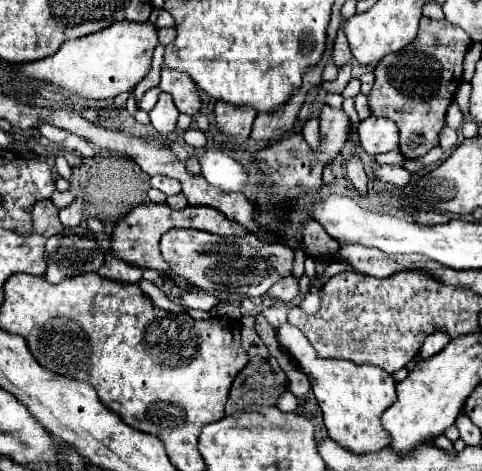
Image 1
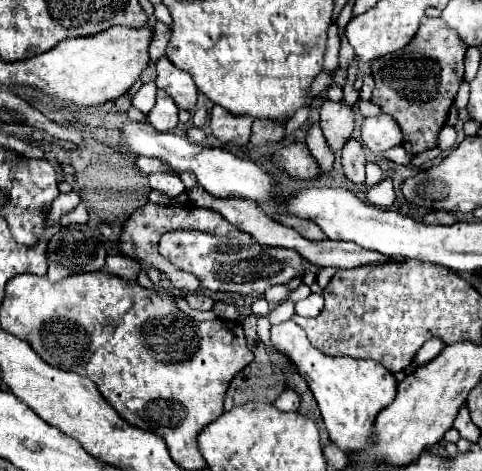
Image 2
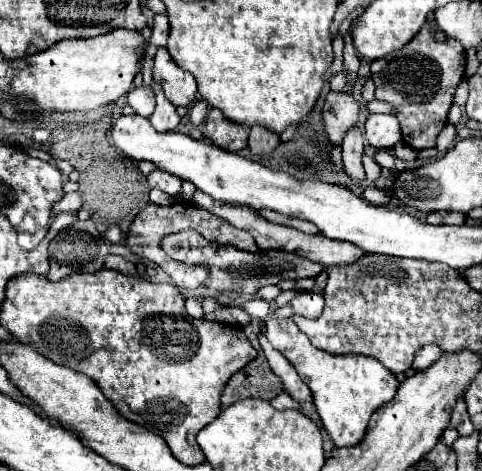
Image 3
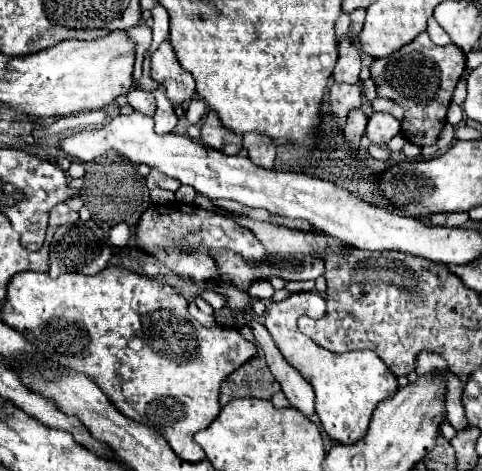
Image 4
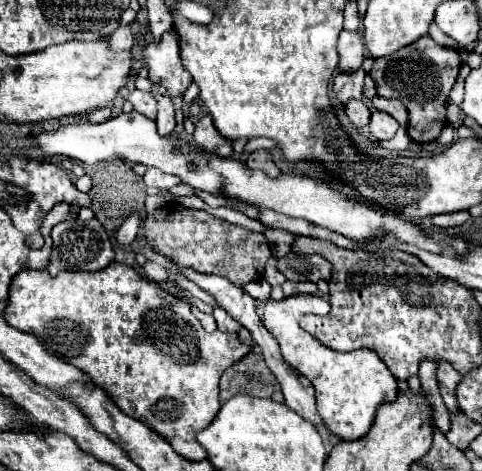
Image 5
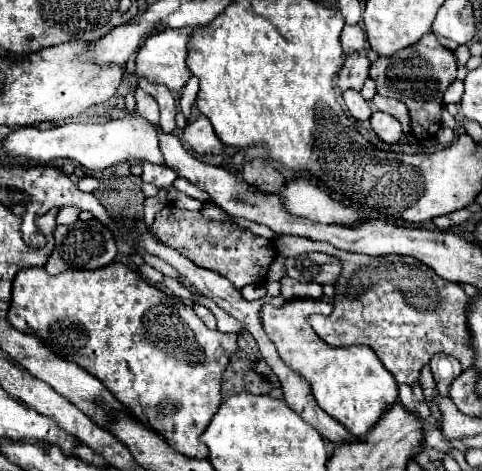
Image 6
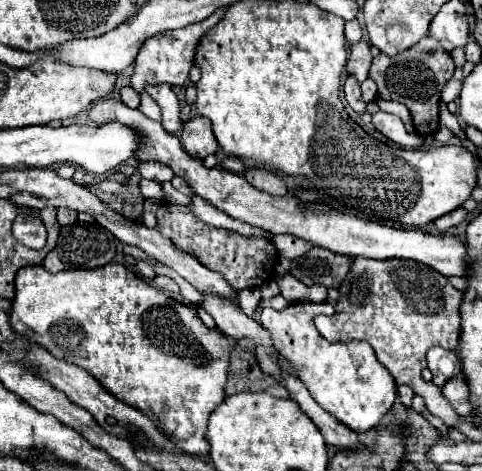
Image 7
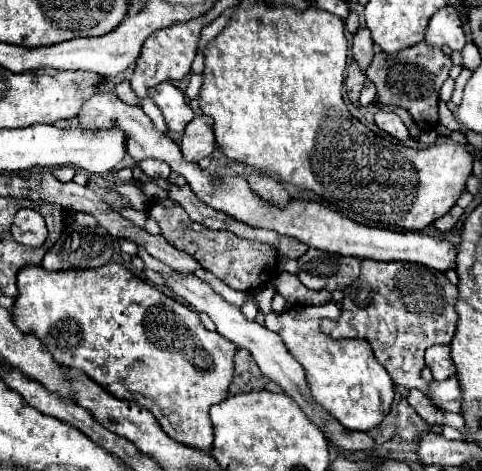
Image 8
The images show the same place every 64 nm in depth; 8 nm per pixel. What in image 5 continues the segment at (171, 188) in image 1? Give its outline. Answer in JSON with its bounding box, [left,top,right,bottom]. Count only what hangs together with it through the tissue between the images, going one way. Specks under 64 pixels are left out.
[144,168,180,190]

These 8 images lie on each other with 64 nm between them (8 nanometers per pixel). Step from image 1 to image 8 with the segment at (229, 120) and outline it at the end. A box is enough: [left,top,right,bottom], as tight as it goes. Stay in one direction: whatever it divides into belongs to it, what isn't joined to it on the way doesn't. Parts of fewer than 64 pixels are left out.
[180,116,216,162]

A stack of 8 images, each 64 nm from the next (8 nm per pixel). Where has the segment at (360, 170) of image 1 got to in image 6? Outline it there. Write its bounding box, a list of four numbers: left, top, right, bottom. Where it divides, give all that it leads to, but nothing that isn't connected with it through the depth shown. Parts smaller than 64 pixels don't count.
[344,92,372,120]

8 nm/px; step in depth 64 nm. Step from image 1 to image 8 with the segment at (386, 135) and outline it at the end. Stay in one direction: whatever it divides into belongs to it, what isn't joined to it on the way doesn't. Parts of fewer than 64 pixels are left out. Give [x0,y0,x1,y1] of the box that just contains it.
[374,110,412,142]

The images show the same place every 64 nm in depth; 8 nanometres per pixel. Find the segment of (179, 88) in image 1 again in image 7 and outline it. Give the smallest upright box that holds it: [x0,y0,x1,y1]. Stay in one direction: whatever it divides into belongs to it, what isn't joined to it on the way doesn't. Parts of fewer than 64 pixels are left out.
[132,8,226,92]

